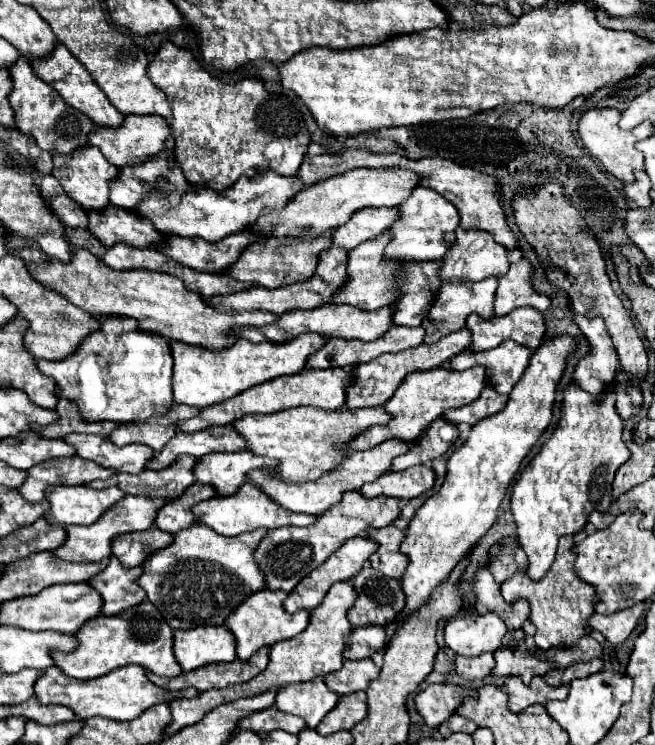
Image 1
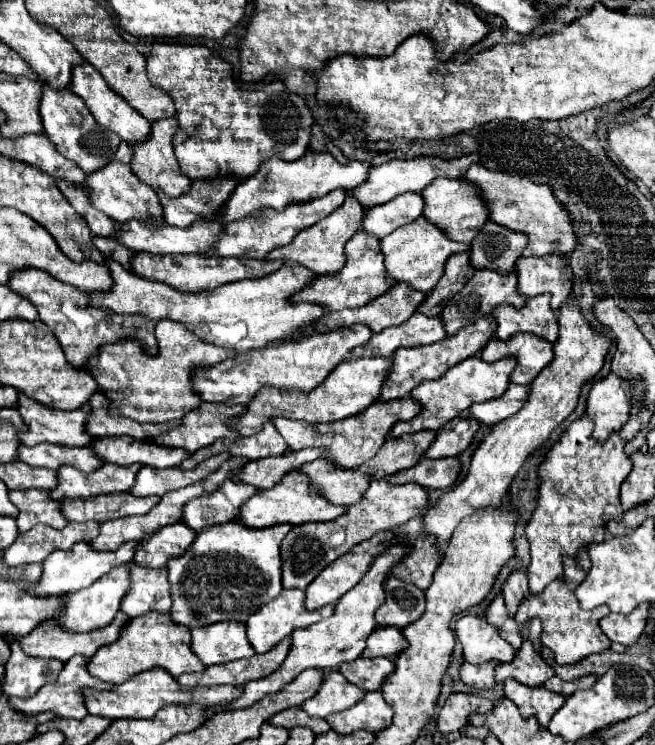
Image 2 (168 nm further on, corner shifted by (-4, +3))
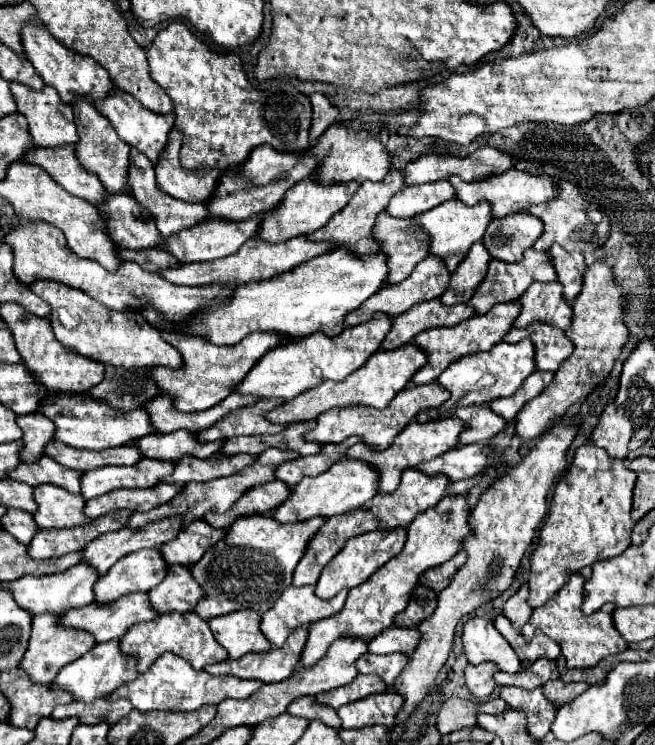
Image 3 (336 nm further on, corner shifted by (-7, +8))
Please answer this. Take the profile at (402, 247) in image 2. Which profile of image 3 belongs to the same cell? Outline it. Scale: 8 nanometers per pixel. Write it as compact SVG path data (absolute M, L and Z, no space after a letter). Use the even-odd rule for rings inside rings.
M455 200L443 202L437 208L431 208L419 216L413 216L413 222L417 222L429 236L429 254L437 256L443 260L445 268L453 274L457 264L465 258L469 248L483 238L483 232L487 224L491 222L491 208L487 202L475 204L475 206L465 206Z

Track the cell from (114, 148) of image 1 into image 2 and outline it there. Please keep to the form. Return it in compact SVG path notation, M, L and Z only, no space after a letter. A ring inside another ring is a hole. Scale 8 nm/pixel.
M174 117L154 121L150 139L146 143L142 143L142 145L132 145L134 147L134 157L132 157L134 175L140 181L144 181L146 185L150 185L152 189L164 189L164 193L168 193L168 197L180 197L180 193L184 193L184 189L188 189L188 185L192 183L188 177L184 177L180 173L178 161L174 157L172 137L174 137L176 129L178 129L178 121Z

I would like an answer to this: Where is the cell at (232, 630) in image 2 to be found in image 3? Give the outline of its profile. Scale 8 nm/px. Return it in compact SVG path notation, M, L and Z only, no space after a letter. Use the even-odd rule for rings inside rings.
M231 612L209 620L215 640L227 650L229 658L241 658L249 652L267 652L271 644L259 632L257 612Z

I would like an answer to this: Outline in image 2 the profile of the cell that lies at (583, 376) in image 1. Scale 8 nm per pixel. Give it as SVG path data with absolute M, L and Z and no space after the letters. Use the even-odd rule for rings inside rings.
M610 373L606 379L596 381L590 389L586 413L594 421L594 437L598 441L606 441L614 431L620 431L624 427L624 423L628 421L628 417L630 417L630 401L628 401L628 397L622 389L622 379L616 377L614 373Z

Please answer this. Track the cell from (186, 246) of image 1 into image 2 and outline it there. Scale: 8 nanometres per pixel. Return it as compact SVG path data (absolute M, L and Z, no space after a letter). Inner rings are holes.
M336 189L320 199L288 205L288 209L284 209L284 213L272 213L272 209L268 209L268 213L264 213L264 221L256 221L256 217L244 217L244 221L232 221L232 225L224 227L224 231L220 233L220 241L216 241L216 247L212 247L208 253L220 255L220 257L264 259L272 249L288 245L288 241L292 241L292 237L296 237L296 233L300 233L300 229L314 225L316 221L324 219L328 213L338 209L344 203L344 199L346 199L346 191Z

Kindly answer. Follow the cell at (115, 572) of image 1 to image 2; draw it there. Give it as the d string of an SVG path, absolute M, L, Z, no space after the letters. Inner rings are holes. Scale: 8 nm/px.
M130 563L132 589L122 601L122 611L128 617L138 617L148 611L168 613L172 607L168 569L148 569Z

